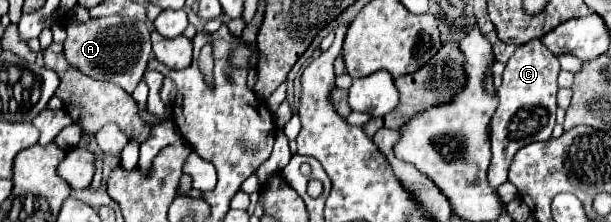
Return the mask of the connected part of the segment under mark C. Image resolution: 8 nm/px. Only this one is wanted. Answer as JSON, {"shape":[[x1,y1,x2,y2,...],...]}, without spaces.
{"shape":[[534,39,516,49,516,53,508,59,504,69,504,79,498,89,498,109,490,122,490,141,492,159,487,178,492,189,498,189,508,179,508,167,512,163,514,153,532,143,546,141,552,135,556,125,556,91,560,63,550,49,540,39]]}

